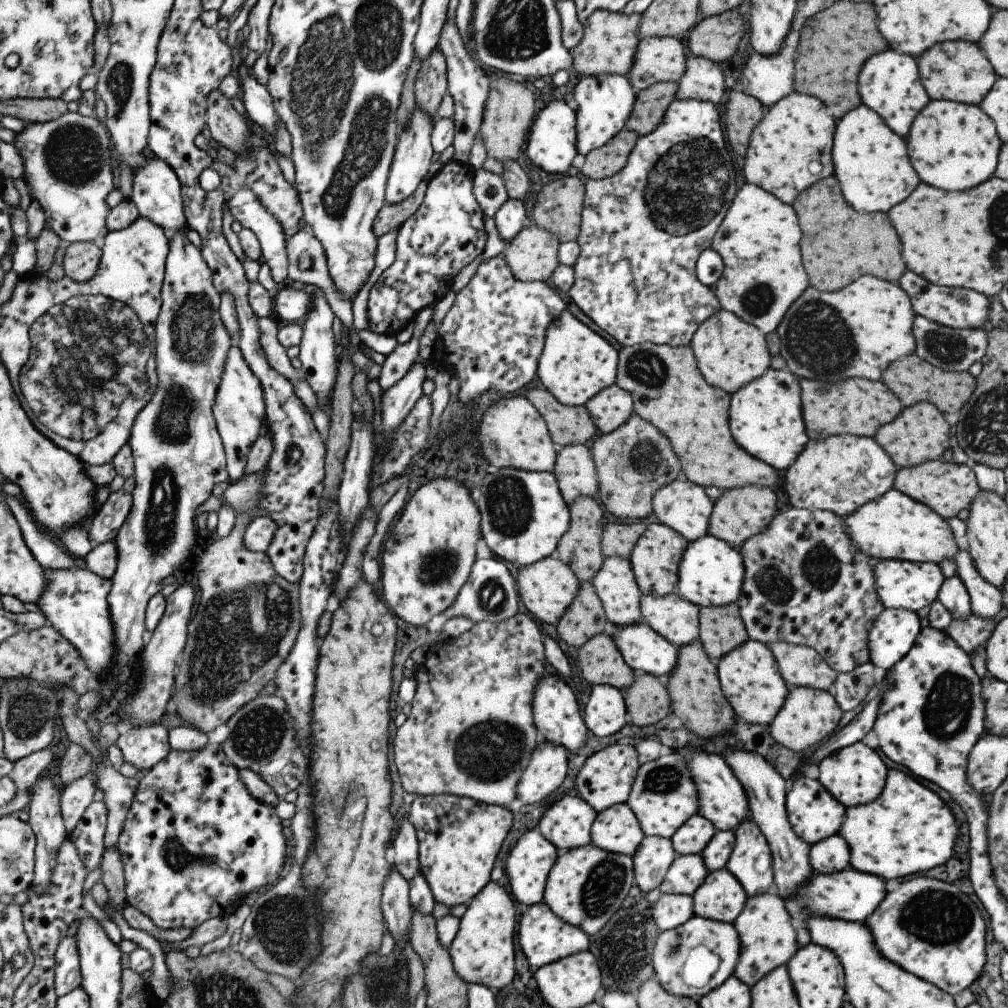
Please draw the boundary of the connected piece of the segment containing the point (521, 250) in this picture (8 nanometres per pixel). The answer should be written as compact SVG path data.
M531 223L521 227L508 240L502 254L507 268L517 280L545 282L559 264L559 245L555 235Z

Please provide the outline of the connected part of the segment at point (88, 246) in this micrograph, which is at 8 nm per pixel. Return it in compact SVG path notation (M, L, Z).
M71 243L62 262L65 274L79 282L90 281L102 264L104 250L99 243Z

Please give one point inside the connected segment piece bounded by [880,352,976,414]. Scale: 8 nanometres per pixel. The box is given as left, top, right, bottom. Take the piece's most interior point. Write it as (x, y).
(910, 379)

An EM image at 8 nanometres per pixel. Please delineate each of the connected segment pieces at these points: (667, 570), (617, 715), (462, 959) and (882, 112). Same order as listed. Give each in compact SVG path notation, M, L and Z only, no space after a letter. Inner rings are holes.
M648 520L645 525L645 530L631 549L628 561L641 594L663 596L675 591L678 564L688 542L664 524Z
M592 685L583 708L583 724L595 736L609 736L627 722L624 698L611 685Z
M489 881L466 904L466 910L459 918L458 929L448 948L448 953L455 973L461 980L474 985L483 985L493 990L500 991L505 986L511 986L513 980L513 932L515 932L515 911L513 898L506 889L504 882L494 883Z
M889 48L873 53L861 65L856 87L861 104L874 110L895 134L904 138L915 115L930 101L921 86L915 58Z

